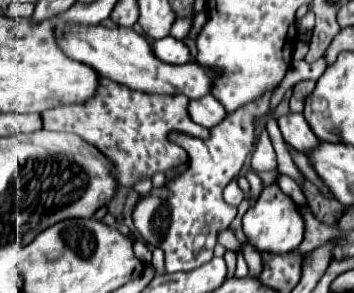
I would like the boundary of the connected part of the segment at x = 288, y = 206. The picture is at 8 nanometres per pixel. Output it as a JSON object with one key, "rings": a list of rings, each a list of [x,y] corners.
{"rings":[[[273,181],[263,189],[257,203],[243,215],[243,233],[247,237],[247,243],[253,245],[259,253],[289,253],[303,241],[305,219],[295,201],[279,189],[277,181]]]}

